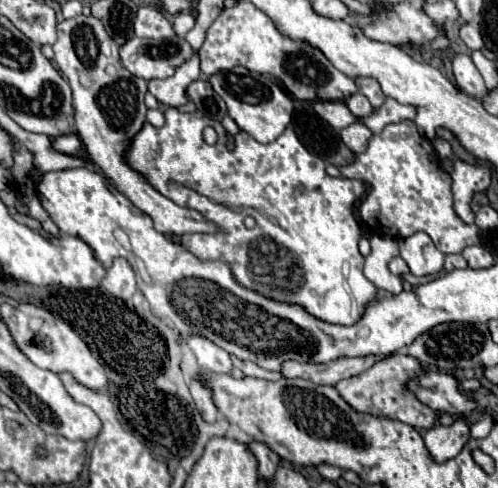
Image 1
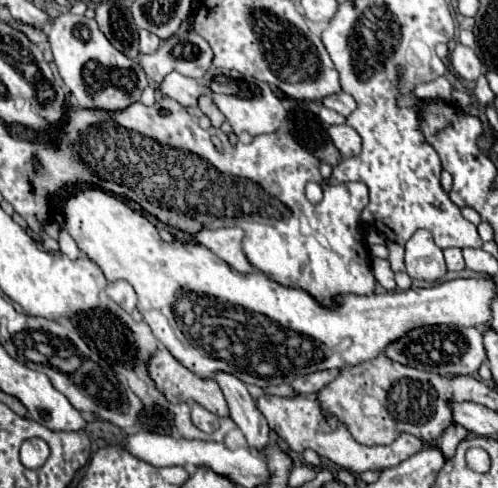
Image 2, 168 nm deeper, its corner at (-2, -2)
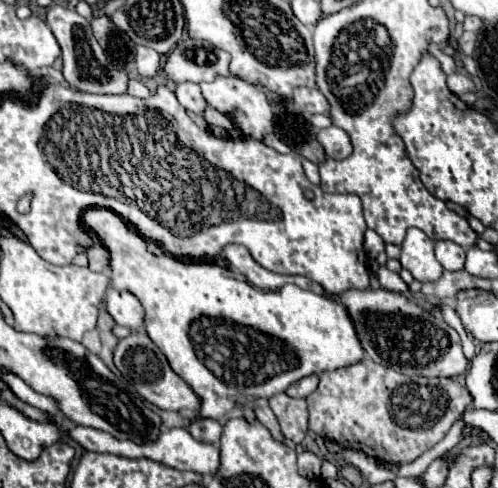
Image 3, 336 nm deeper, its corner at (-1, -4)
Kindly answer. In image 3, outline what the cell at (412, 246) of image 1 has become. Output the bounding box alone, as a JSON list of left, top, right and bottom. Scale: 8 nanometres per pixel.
[400,228,442,282]

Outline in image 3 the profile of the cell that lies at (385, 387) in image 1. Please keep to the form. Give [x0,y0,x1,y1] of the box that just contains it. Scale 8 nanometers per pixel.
[306,356,472,464]

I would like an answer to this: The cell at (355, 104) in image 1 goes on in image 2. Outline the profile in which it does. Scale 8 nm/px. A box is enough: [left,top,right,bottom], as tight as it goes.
[323,92,357,118]

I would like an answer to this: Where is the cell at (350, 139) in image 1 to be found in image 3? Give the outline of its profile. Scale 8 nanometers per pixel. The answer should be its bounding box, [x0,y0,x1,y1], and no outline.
[316,126,352,160]

